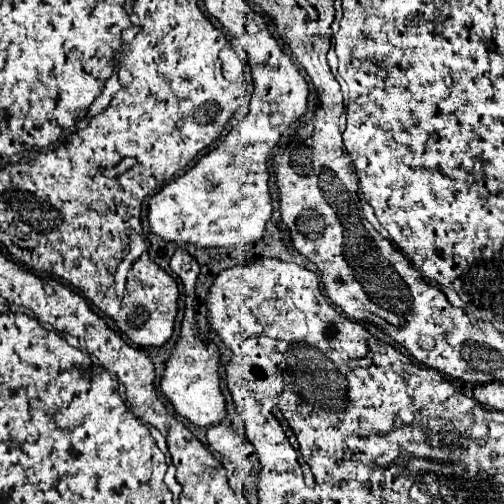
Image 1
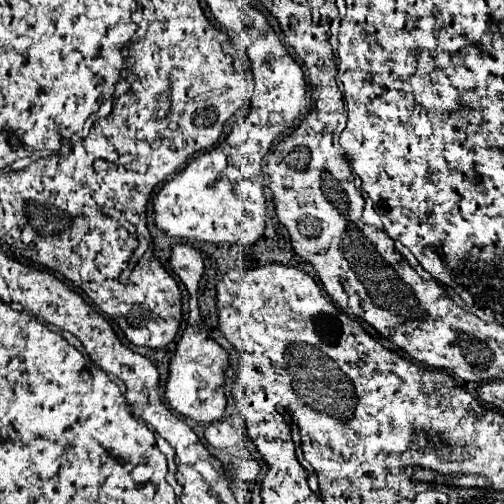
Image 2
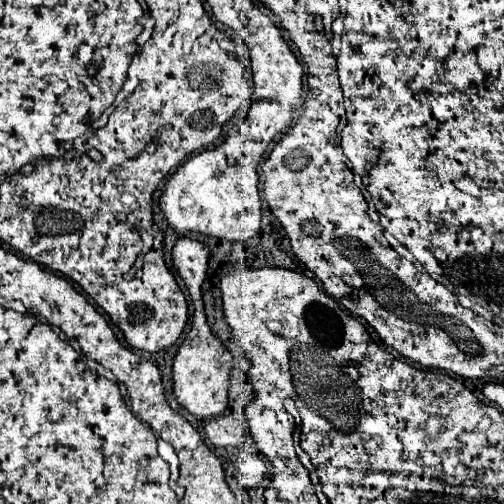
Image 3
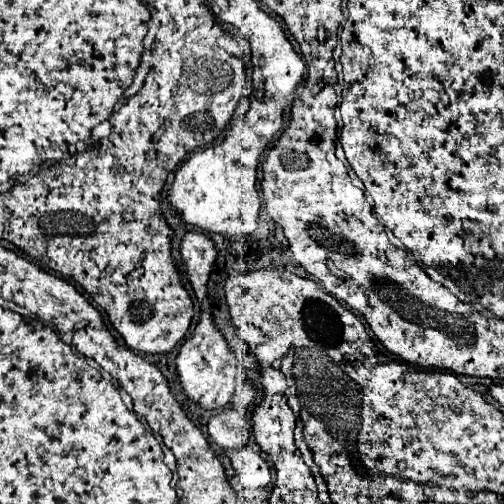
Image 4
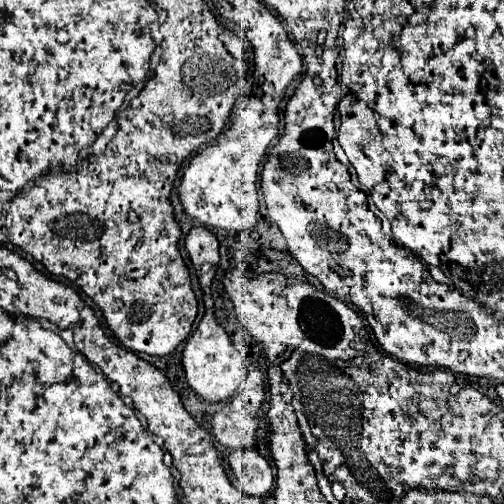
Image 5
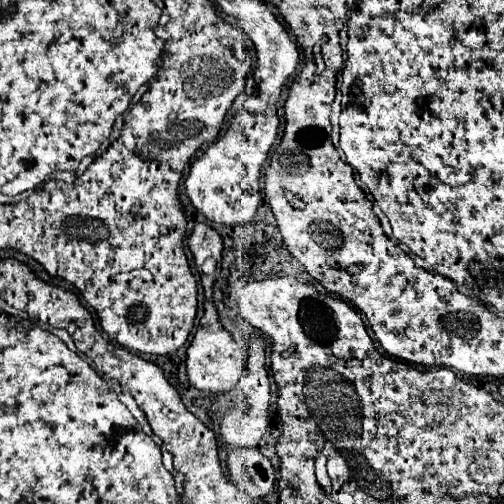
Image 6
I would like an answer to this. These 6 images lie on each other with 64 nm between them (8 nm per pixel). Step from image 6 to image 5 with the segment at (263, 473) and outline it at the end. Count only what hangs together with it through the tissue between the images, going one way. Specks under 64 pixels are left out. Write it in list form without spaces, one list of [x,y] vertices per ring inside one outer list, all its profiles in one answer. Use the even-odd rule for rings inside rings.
[[[254,448],[236,450],[230,454],[230,466],[240,482],[240,490],[248,496],[268,496],[274,486],[270,462]]]

